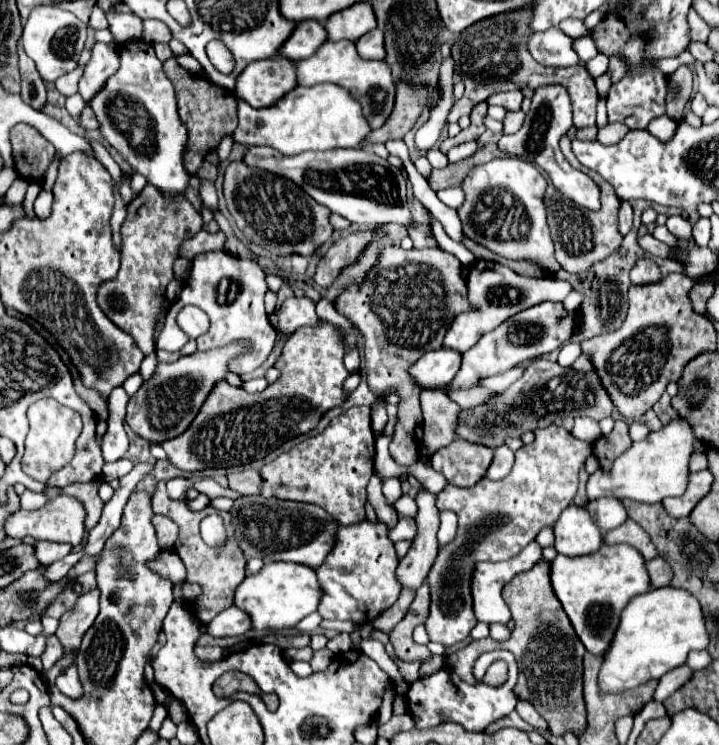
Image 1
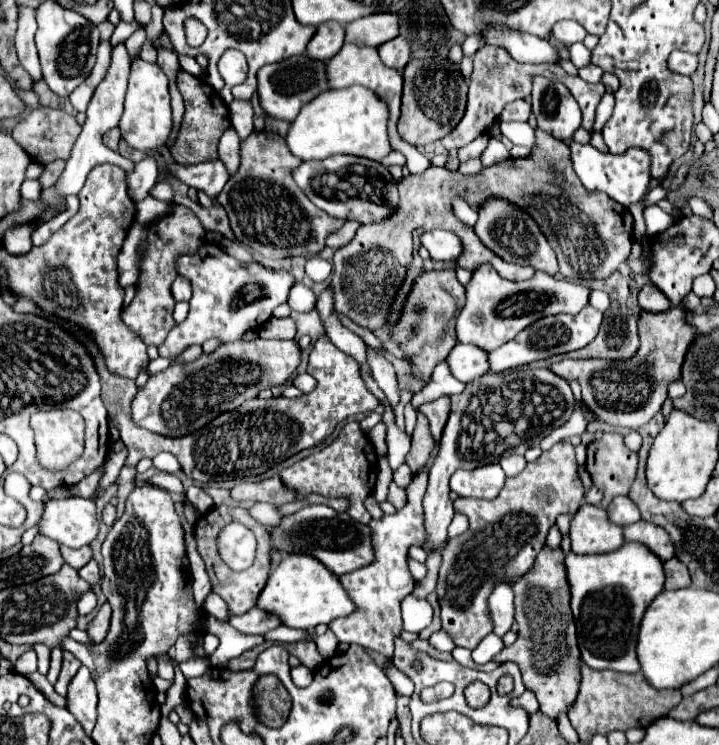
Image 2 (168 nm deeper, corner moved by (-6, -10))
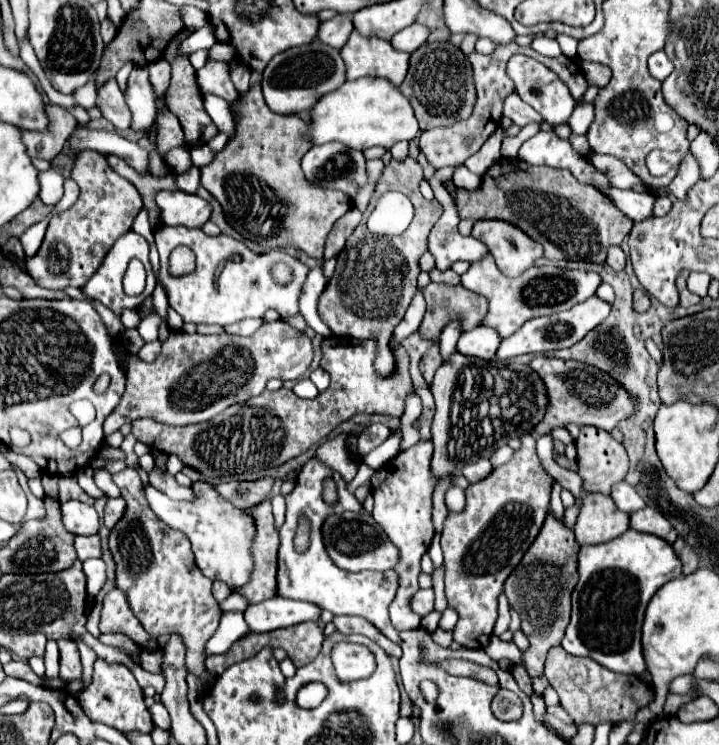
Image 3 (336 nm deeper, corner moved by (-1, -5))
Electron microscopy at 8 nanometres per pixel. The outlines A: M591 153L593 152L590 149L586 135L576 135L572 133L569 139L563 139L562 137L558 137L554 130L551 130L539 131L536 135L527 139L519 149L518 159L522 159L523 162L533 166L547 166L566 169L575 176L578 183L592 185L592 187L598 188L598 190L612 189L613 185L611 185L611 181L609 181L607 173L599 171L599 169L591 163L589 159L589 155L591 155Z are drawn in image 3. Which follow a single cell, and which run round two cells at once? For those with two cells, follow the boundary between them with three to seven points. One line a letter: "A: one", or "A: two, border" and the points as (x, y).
A: two, border (568, 139), (568, 142), (576, 150), (588, 156)

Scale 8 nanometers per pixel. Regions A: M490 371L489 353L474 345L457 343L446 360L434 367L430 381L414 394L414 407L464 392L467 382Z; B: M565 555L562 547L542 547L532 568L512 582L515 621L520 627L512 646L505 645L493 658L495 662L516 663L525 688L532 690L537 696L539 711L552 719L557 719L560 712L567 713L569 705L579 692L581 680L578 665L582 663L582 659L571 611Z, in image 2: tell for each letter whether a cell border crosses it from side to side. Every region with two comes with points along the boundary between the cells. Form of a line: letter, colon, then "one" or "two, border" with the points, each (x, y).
A: two, border (446, 359), (451, 373), (465, 384)
B: one

